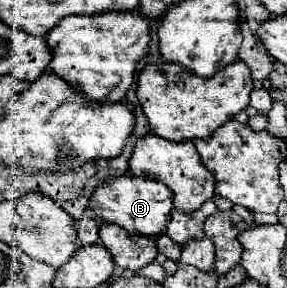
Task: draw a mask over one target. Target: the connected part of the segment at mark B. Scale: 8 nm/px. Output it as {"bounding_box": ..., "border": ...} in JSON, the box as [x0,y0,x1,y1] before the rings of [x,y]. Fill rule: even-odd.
{"bounding_box":[89,174,173,236],"border":[[[123,174],[117,178],[115,176],[105,178],[91,194],[89,208],[93,210],[93,216],[97,220],[117,224],[131,234],[159,236],[165,232],[167,222],[171,220],[173,200],[171,200],[171,190],[165,184],[159,184],[159,180],[151,180],[149,176]]]}

